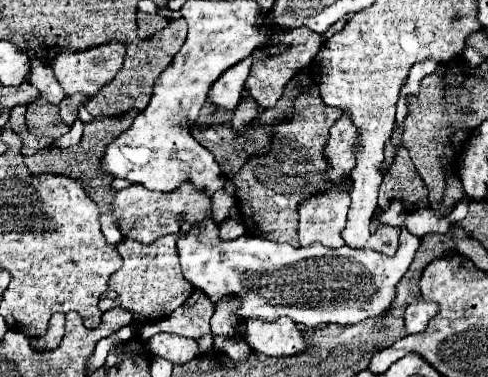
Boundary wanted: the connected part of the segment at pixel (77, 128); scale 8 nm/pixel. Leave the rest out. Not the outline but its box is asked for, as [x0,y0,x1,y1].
[65,119,83,145]

